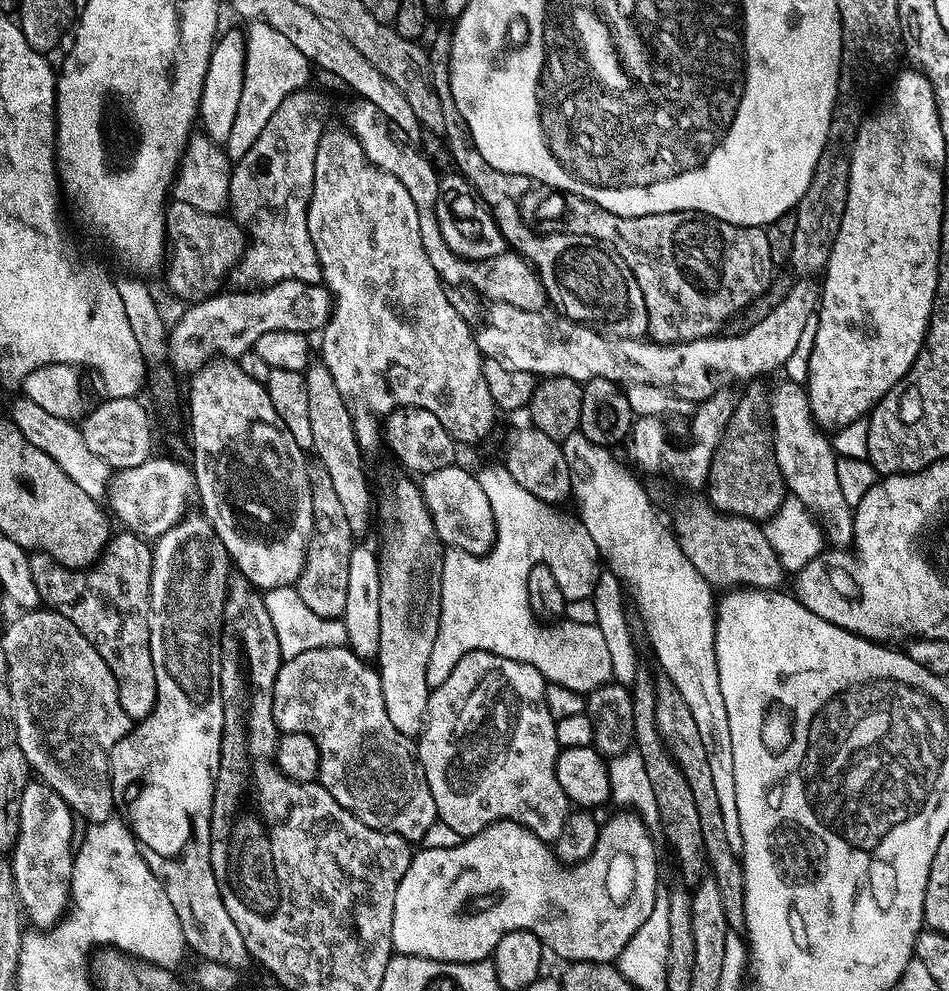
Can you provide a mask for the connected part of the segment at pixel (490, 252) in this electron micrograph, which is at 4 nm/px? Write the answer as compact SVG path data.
M453 174L453 176L440 176L437 200L437 218L441 226L442 237L445 238L447 246L456 255L466 260L493 259L506 252L506 241L501 234L492 211L488 205L481 200L470 181L464 176Z

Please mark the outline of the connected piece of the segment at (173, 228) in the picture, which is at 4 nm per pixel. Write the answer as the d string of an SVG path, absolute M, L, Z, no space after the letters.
M173 199L166 208L166 227L170 245L166 273L173 290L185 296L185 301L195 302L213 295L217 291L216 283L228 271L229 275L244 255L246 233L227 215L194 210L194 206Z

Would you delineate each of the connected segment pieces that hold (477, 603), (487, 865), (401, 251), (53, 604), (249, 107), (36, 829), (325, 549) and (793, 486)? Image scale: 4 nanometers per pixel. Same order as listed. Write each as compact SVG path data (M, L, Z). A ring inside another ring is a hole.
M503 463L486 465L481 472L475 473L475 478L486 493L490 506L504 504L504 496L508 496L508 500L520 496L520 504L524 504L519 515L523 525L524 560L504 560L504 552L496 552L496 556L489 552L483 556L471 556L469 552L452 550L445 555L440 583L440 629L430 654L429 689L442 686L442 682L450 678L450 670L454 670L462 657L471 652L489 652L529 664L544 675L547 683L561 684L581 694L593 692L612 679L625 686L633 684L640 665L624 610L624 587L619 578L613 572L601 571L592 597L596 606L595 624L582 625L564 618L545 626L533 614L530 598L524 600L524 581L530 574L528 560L532 560L529 551L536 541L535 523L556 520L560 512L553 505L534 498L530 490L522 490L518 482L504 480Z
M620 810L609 824L605 823L600 830L600 837L594 850L580 864L565 866L561 864L560 857L542 838L536 836L529 828L523 828L513 820L495 820L487 824L478 834L461 839L460 844L452 844L449 848L428 848L424 846L413 855L406 874L398 882L398 890L394 896L394 918L392 919L392 947L399 955L411 956L435 962L441 966L446 964L473 964L479 960L487 960L498 946L498 942L506 934L514 930L533 932L549 953L557 952L564 962L585 960L595 964L611 964L616 962L622 954L623 947L634 937L635 932L654 908L658 895L656 879L660 876L660 868L656 865L656 844L652 841L653 833L644 824L644 821L632 810Z
M329 127L318 142L318 150L314 158L313 196L310 198L308 208L308 226L310 238L317 248L318 258L321 262L323 283L334 297L328 322L324 325L322 335L319 337L319 339L321 338L319 359L330 370L330 378L334 378L334 386L338 386L342 398L347 400L354 409L356 439L367 442L371 438L372 432L368 427L372 424L372 416L384 418L389 412L406 408L430 410L430 414L434 414L438 418L438 422L442 422L442 426L446 426L446 430L457 445L476 444L479 440L486 439L496 424L498 409L490 394L490 386L486 386L484 360L480 354L480 347L476 344L473 329L470 327L469 321L463 320L458 314L458 310L454 310L454 306L450 306L450 298L446 298L444 293L446 285L439 274L435 272L430 259L427 258L426 252L423 250L422 234L418 224L418 210L415 209L414 199L398 178L371 164L370 159L358 142L358 138L347 127Z
M121 531L109 539L103 556L90 568L77 570L62 566L45 552L28 557L34 586L51 611L62 614L86 634L98 654L110 666L118 686L118 702L133 720L145 720L156 705L156 675L150 658L148 621L152 611L152 548L135 532Z
M249 23L246 28L246 66L242 82L242 98L238 102L238 114L234 114L234 127L230 129L226 141L226 151L233 161L240 160L254 142L258 142L258 134L266 130L266 122L282 106L282 102L292 92L299 92L308 80L310 61L298 50L298 46L290 43L269 24Z
M30 782L22 790L20 827L17 828L14 843L11 845L13 848L10 851L10 863L23 915L29 925L32 923L36 927L33 929L55 928L73 903L72 820L74 821L72 809L48 784Z
M313 463L308 470L312 483L312 501L314 502L314 522L312 523L312 539L308 541L308 553L304 559L304 569L294 585L296 592L322 618L331 620L343 617L346 610L346 586L350 574L350 554L354 547L354 537L350 530L350 522L346 522L346 514L338 503L338 493L334 491L334 482L330 482L330 474L319 464Z
M785 379L770 392L772 410L772 449L787 491L801 500L822 527L827 543L844 546L852 539L854 508L847 504L835 469L836 449L825 429L816 423L805 385Z

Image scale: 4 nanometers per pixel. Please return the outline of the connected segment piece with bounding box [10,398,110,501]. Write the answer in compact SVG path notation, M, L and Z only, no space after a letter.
M17 398L13 402L10 420L18 430L22 430L22 434L26 434L30 442L34 442L34 446L38 446L38 450L50 454L50 458L54 458L54 462L58 462L58 466L62 466L62 470L66 470L66 474L70 474L70 478L74 478L74 482L78 482L78 486L82 486L82 490L86 490L90 498L99 501L105 499L110 487L109 466L90 450L90 446L86 446L79 427L72 420L46 414L42 406L23 398Z

